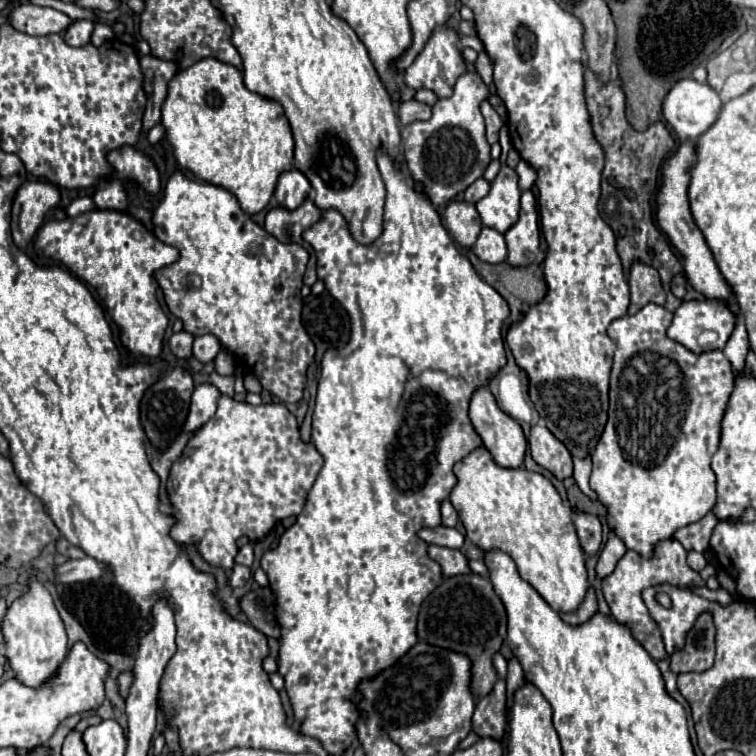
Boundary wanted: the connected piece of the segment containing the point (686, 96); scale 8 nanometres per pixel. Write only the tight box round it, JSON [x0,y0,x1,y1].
[663,78,721,140]

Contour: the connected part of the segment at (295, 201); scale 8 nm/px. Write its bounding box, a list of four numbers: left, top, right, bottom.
[275,168,311,210]

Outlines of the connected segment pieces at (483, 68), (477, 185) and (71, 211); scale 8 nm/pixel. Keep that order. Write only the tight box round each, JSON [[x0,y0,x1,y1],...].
[[475,52,493,86],[463,178,489,204],[67,196,95,218]]

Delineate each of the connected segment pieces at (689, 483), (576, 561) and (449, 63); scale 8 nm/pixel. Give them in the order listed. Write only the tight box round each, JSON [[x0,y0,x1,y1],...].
[[591,304,733,556],[449,446,589,612],[403,28,465,98]]

